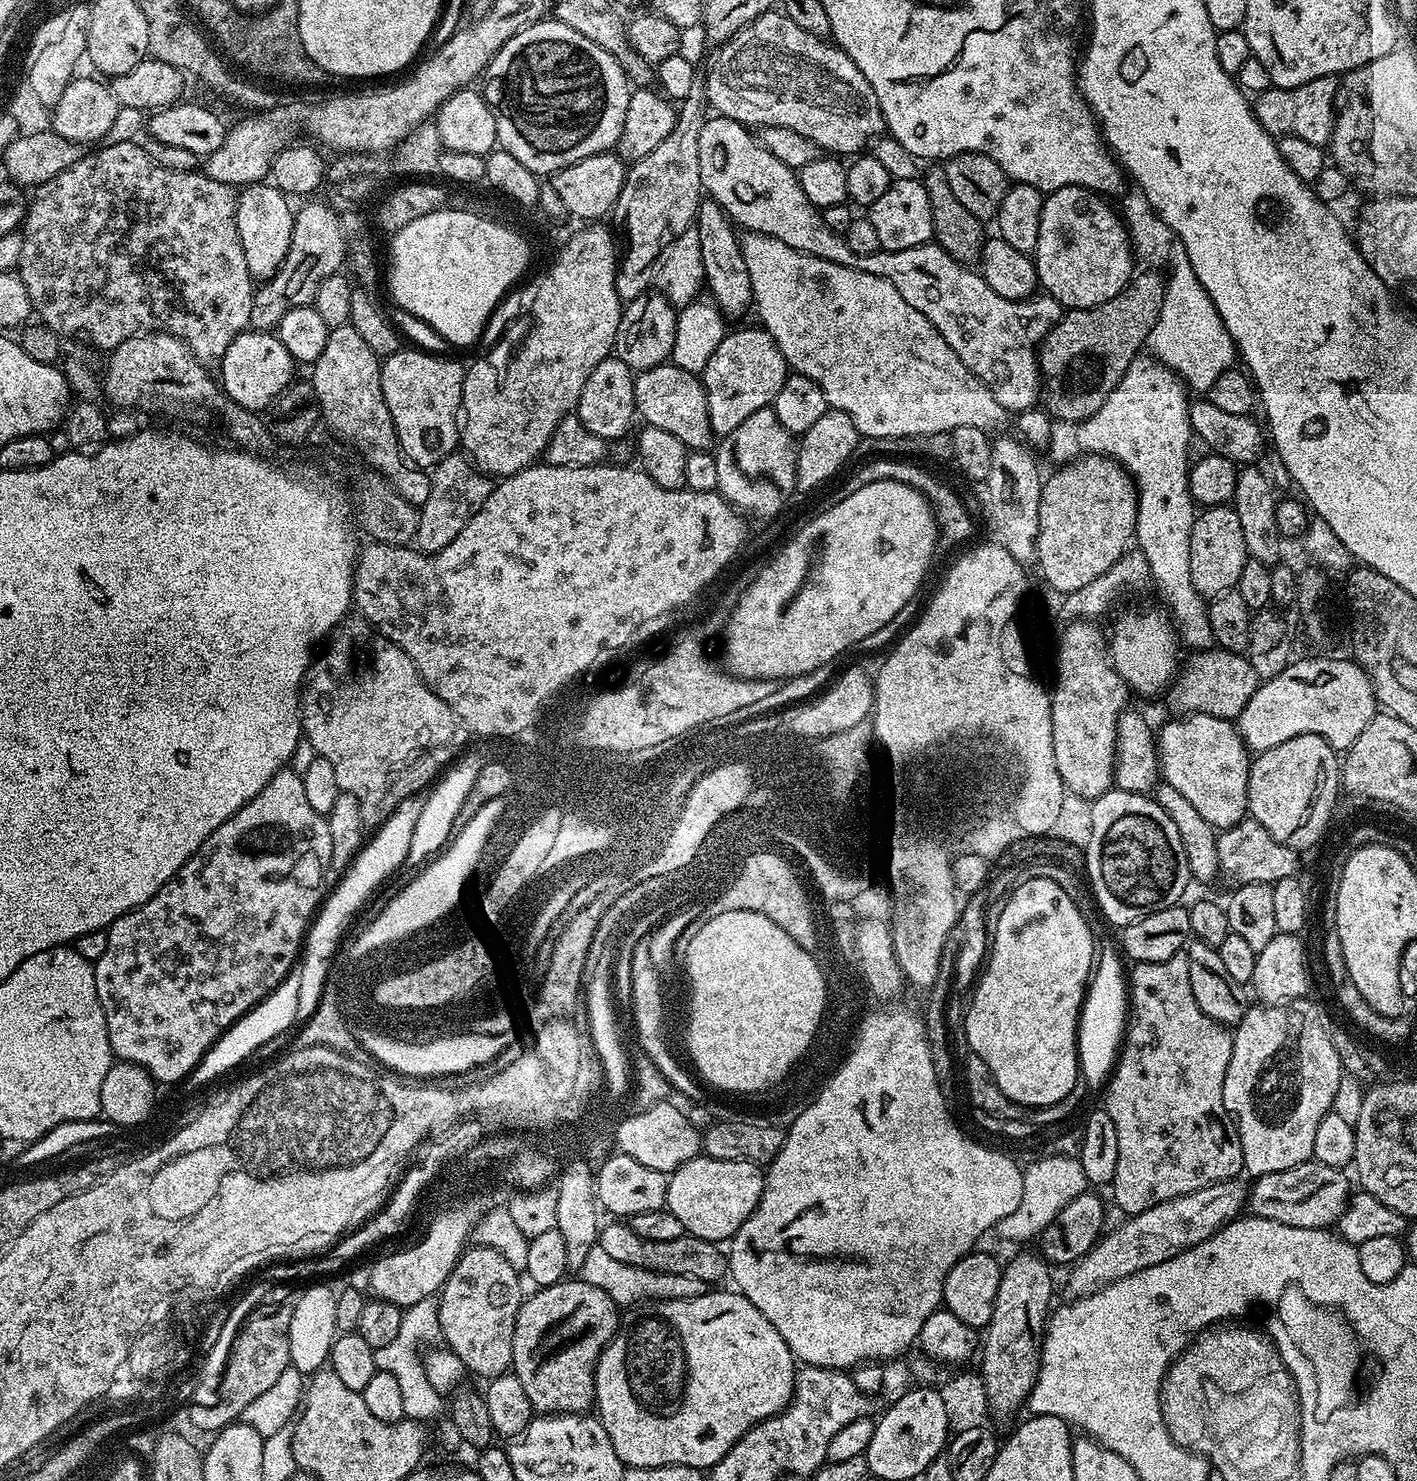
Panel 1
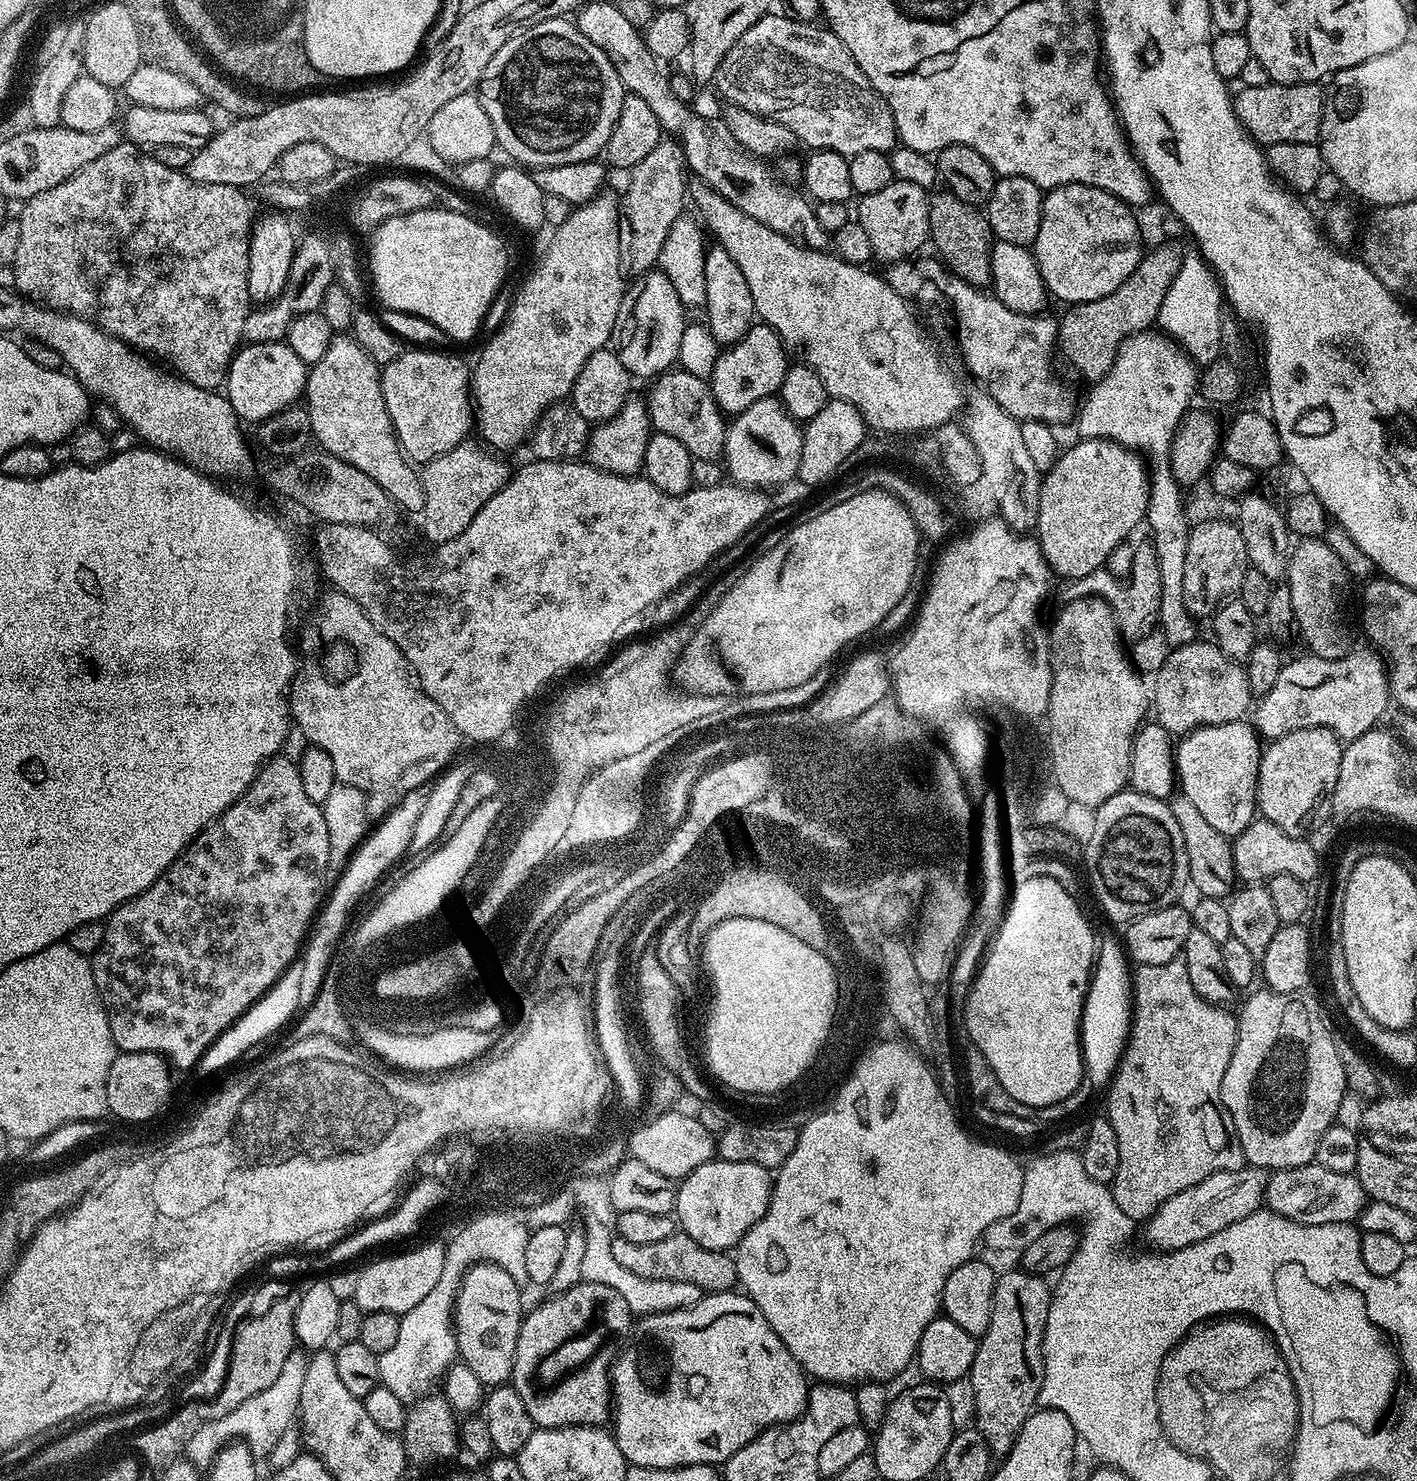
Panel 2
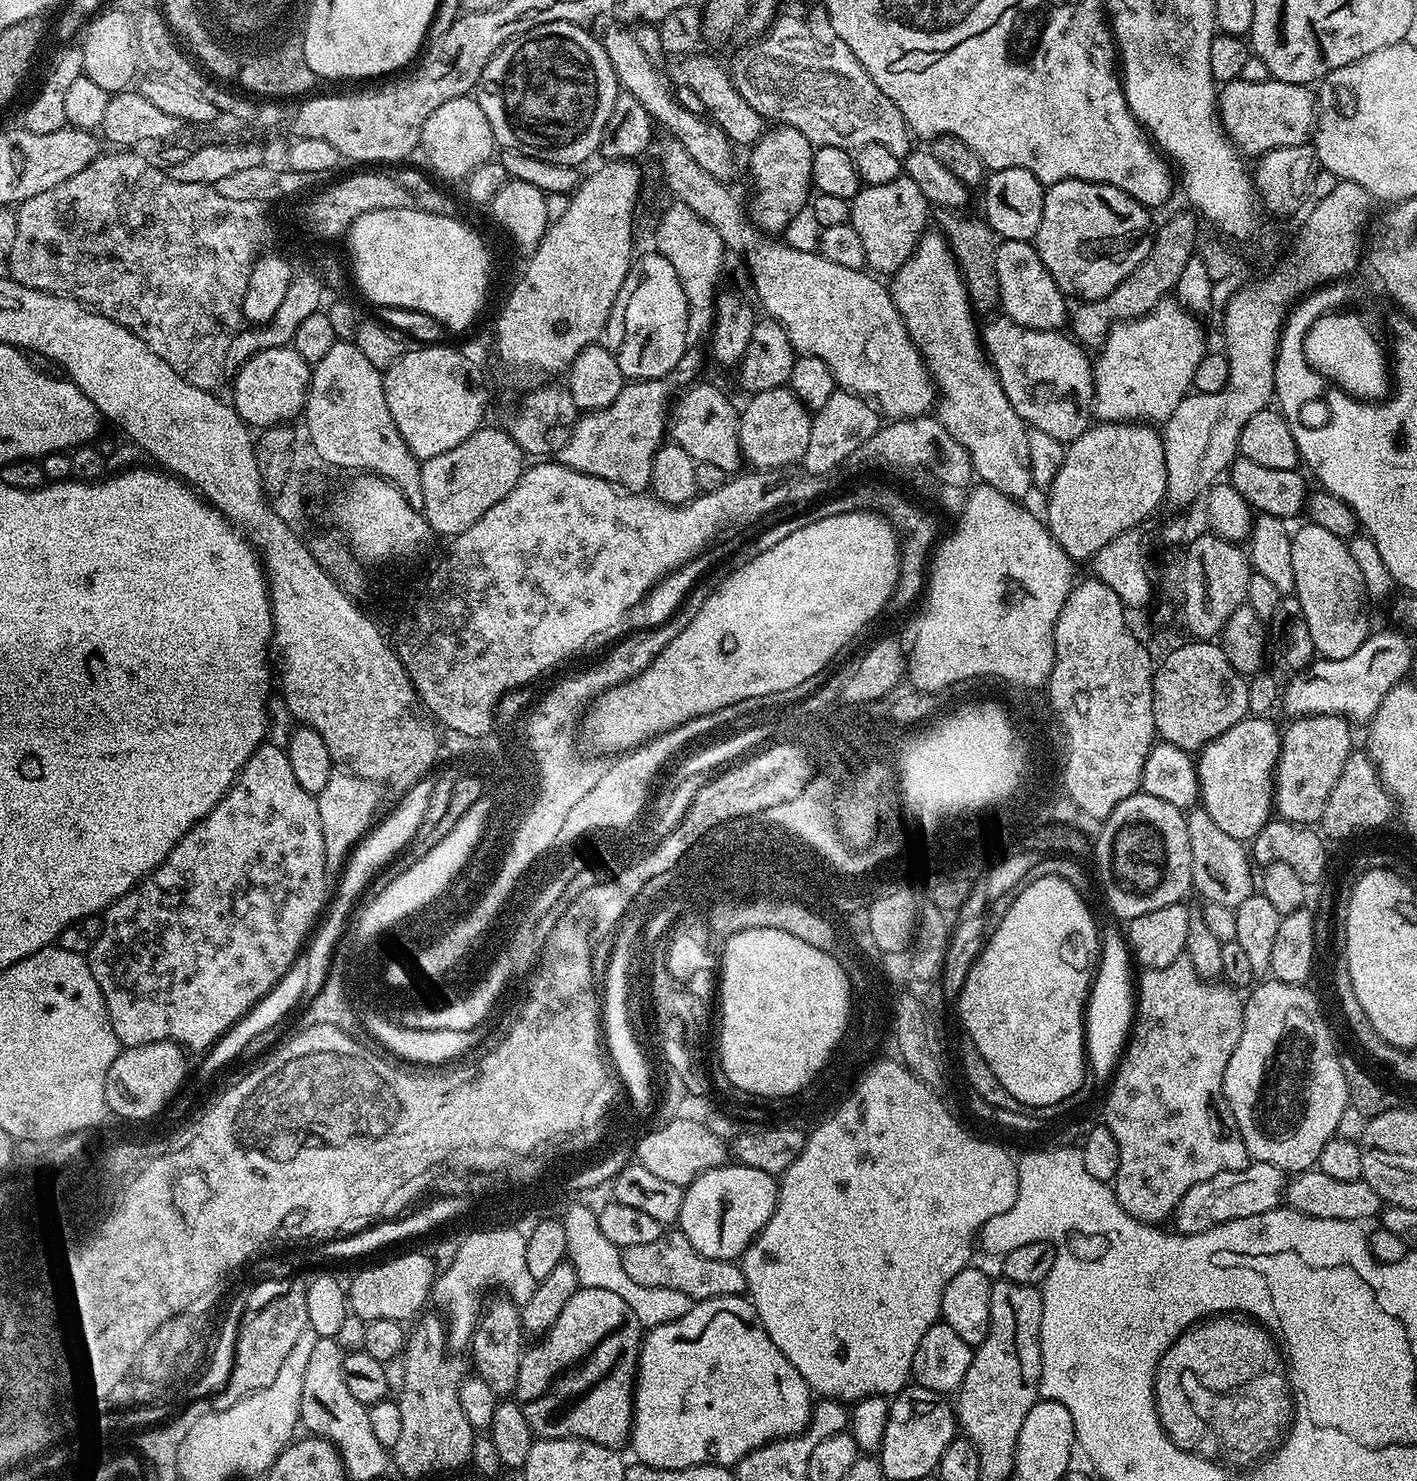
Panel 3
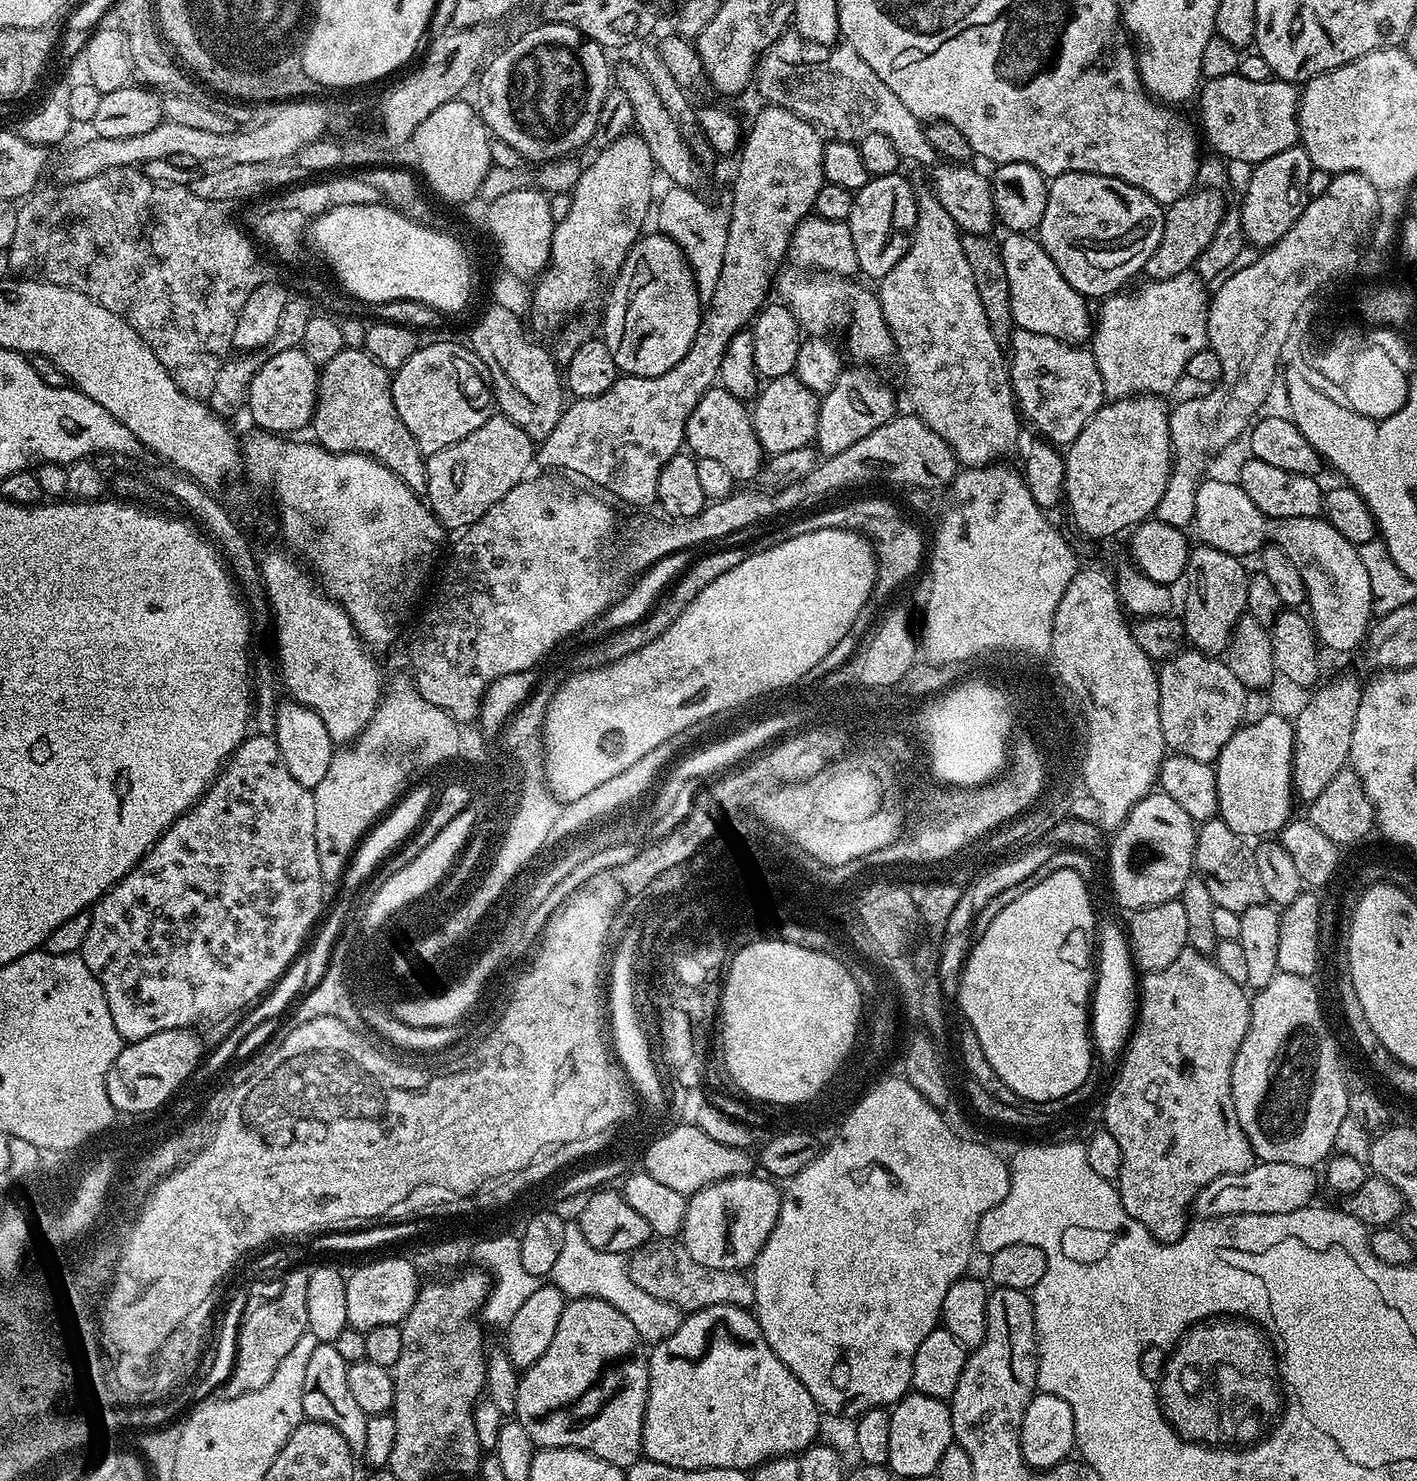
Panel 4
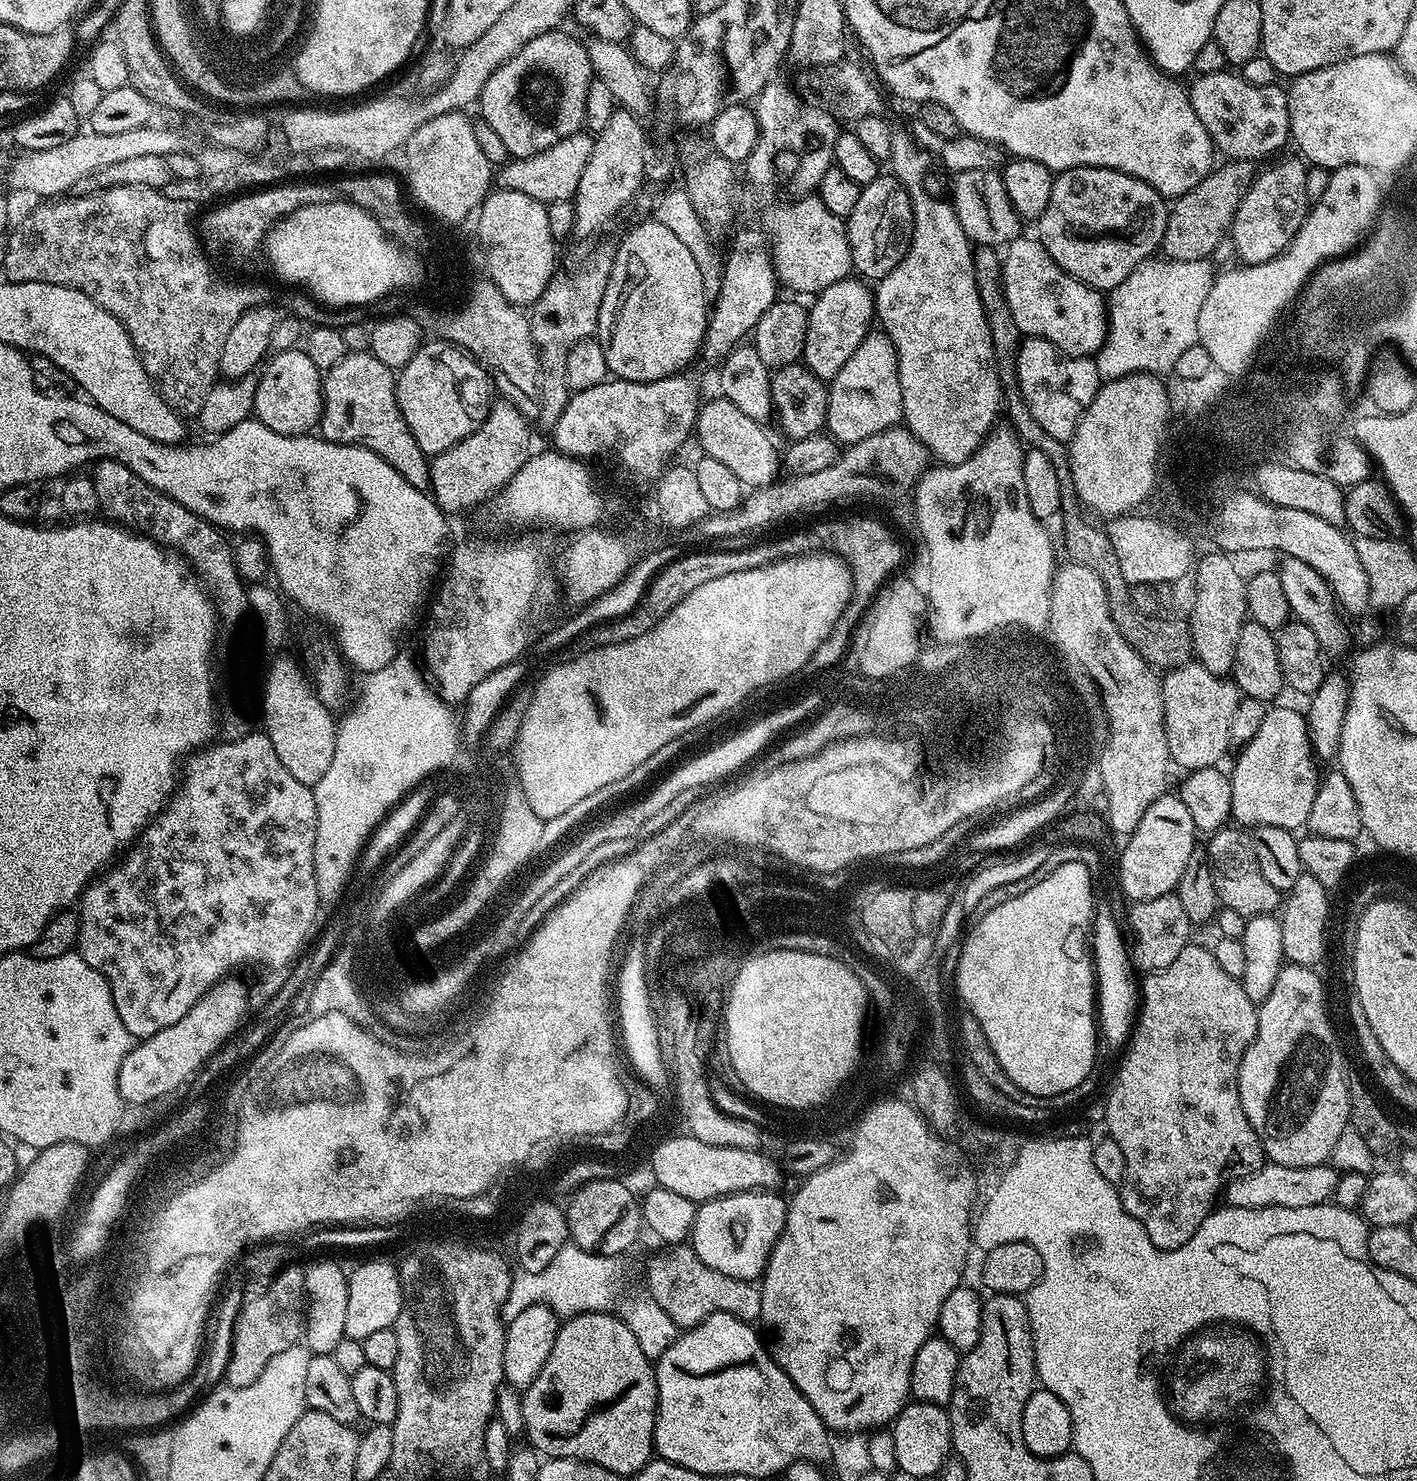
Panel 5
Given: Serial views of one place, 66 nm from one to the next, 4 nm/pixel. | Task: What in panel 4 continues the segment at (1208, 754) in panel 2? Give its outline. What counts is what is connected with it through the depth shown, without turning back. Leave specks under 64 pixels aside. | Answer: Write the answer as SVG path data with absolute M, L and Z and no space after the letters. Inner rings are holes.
M1273 710L1266 718L1258 718L1253 724L1245 723L1223 746L1220 756L1214 761L1216 770L1216 785L1218 786L1219 819L1234 830L1234 834L1245 838L1268 838L1279 833L1288 823L1294 801L1292 787L1292 747L1294 746L1293 721L1279 716L1279 711Z

